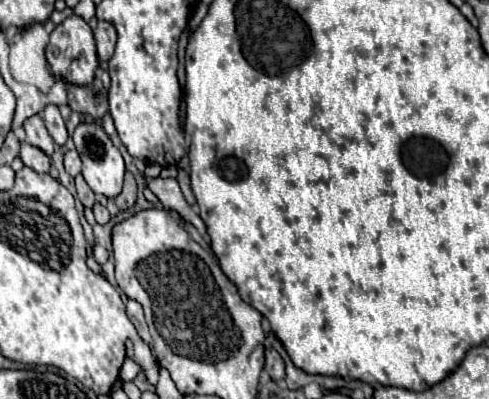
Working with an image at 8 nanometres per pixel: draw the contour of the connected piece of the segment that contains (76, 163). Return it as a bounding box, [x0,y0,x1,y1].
[65,149,81,177]

